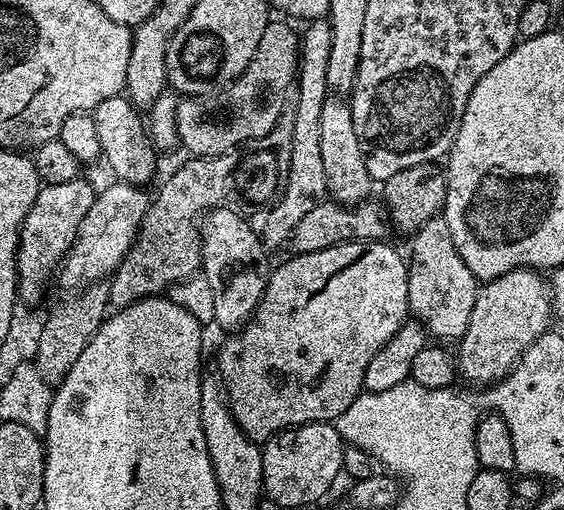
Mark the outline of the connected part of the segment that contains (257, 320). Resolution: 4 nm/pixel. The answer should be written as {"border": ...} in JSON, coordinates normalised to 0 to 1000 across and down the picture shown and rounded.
{"border":[[[635,473],[629,476],[603,476],[587,488],[566,488],[559,496],[543,500],[521,498],[520,508],[507,516],[498,516],[482,525],[477,541],[477,555],[470,563],[466,582],[452,606],[449,620],[434,631],[434,639],[418,653],[404,659],[406,667],[392,680],[392,690],[385,696],[383,733],[388,737],[392,753],[399,757],[399,776],[406,780],[406,800],[431,849],[438,849],[441,861],[450,861],[457,871],[468,871],[470,863],[484,853],[493,853],[498,845],[507,845],[511,837],[528,837],[539,829],[580,829],[596,825],[629,786],[629,778],[640,773],[647,757],[647,733],[651,716],[658,716],[658,700],[707,653],[711,639],[727,624],[725,584],[722,582],[722,543],[725,541],[725,518],[720,502],[711,502],[690,473]]]}

